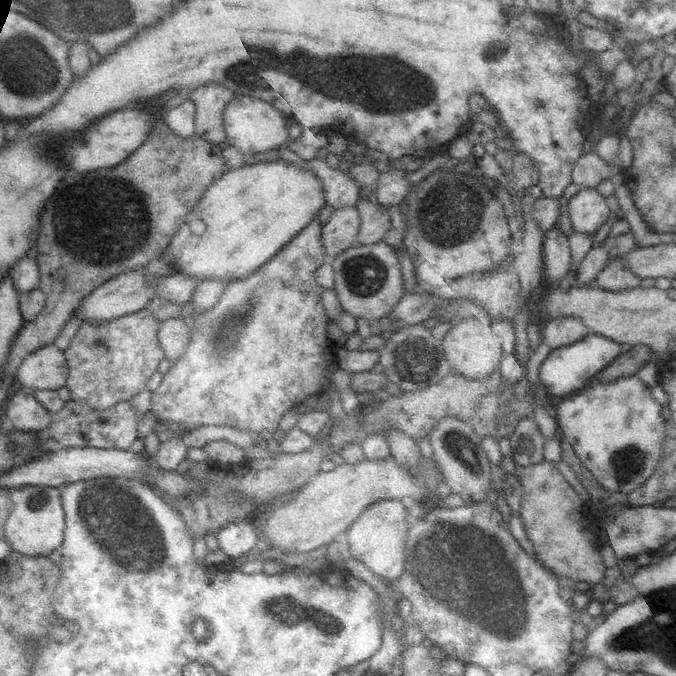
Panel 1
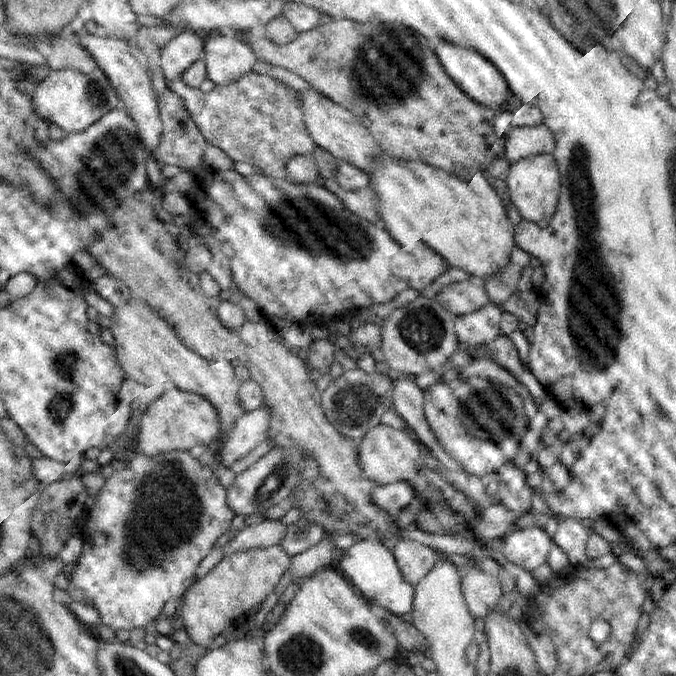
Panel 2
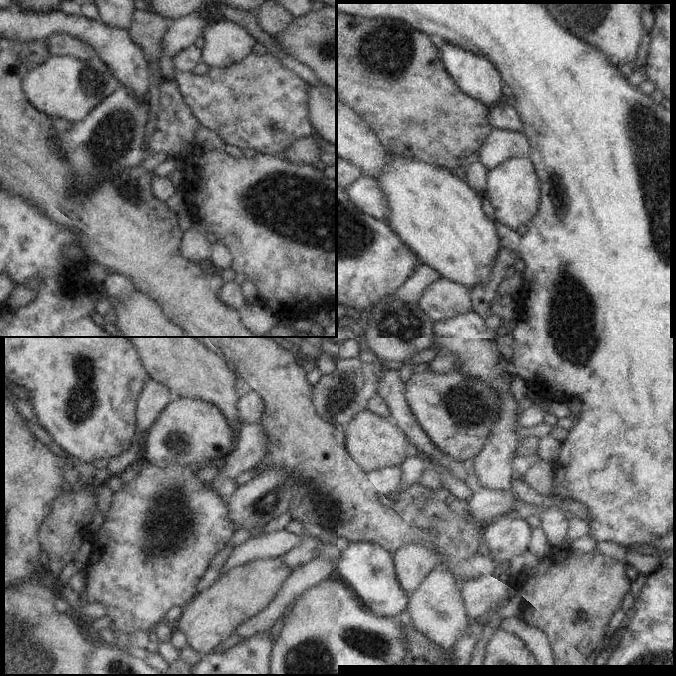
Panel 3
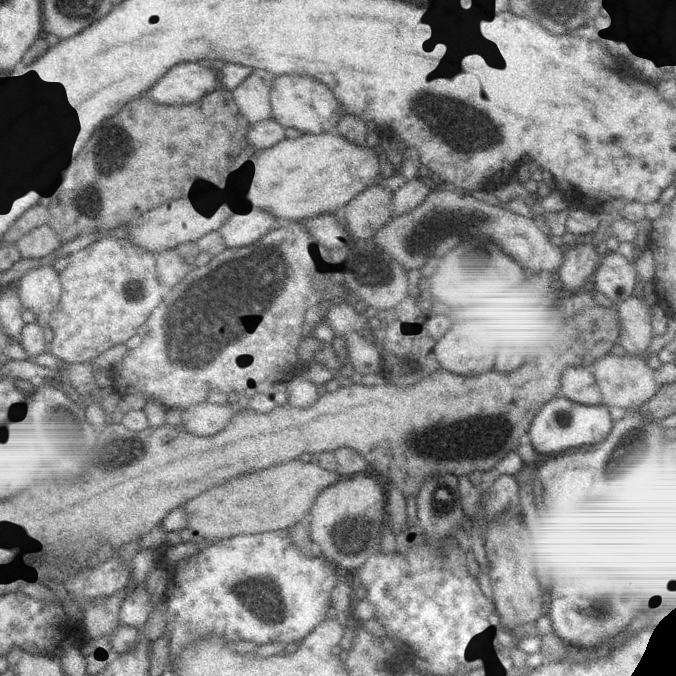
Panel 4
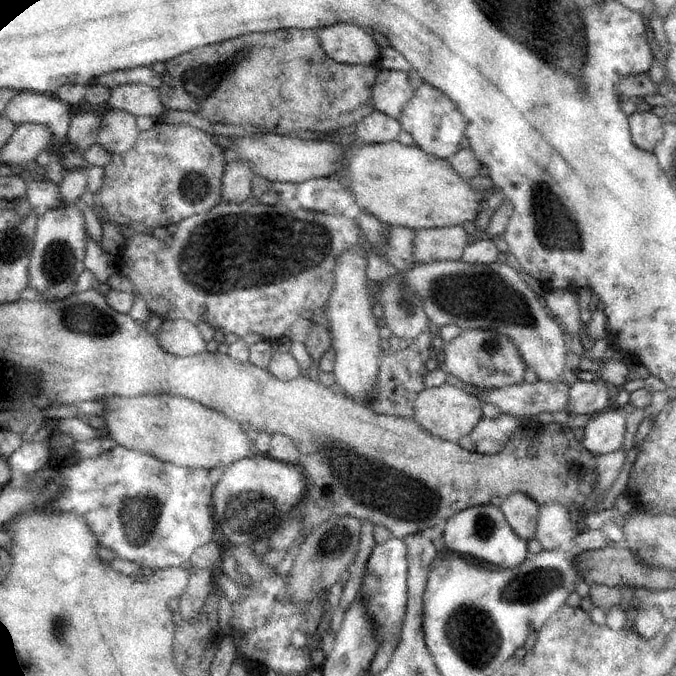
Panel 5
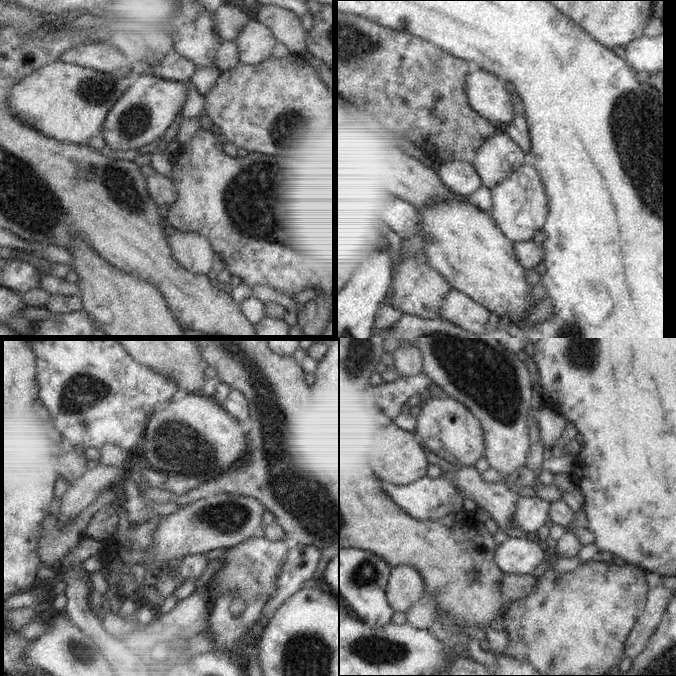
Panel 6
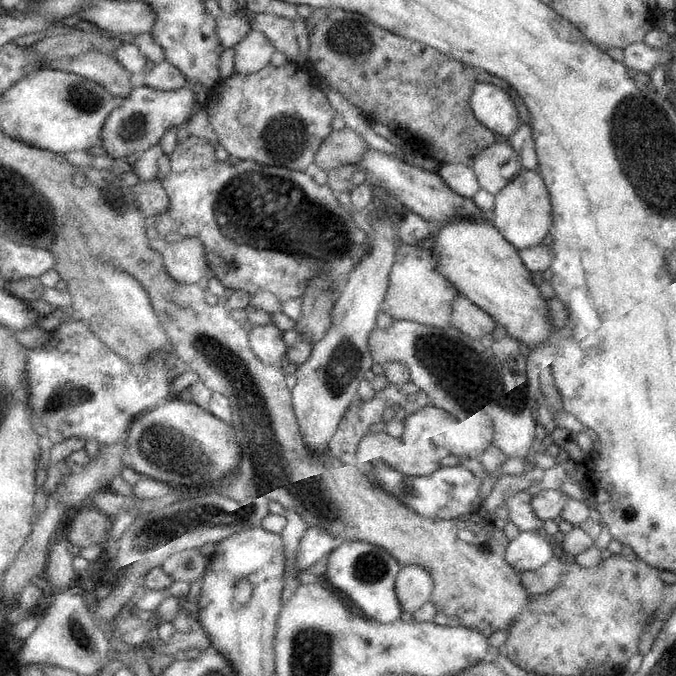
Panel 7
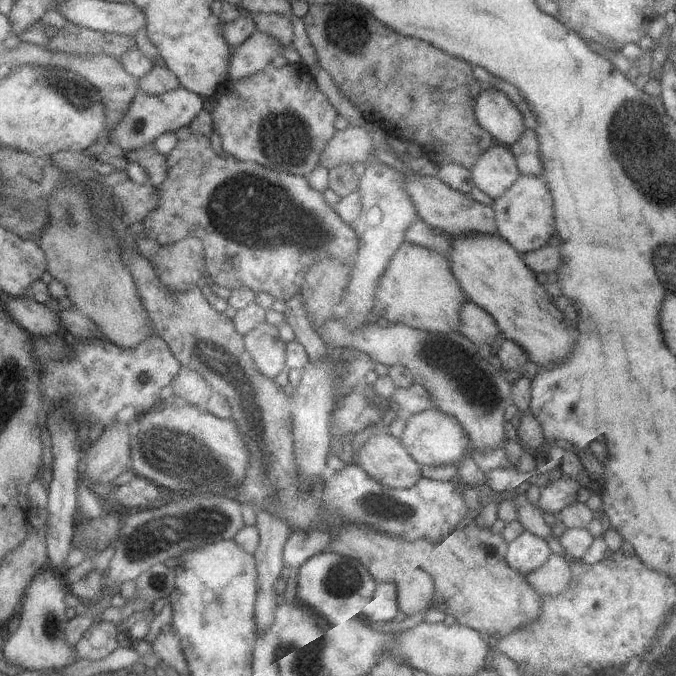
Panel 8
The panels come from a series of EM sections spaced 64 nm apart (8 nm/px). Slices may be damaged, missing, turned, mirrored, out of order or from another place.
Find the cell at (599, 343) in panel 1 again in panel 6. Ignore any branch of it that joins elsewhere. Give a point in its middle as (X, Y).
(360, 577)

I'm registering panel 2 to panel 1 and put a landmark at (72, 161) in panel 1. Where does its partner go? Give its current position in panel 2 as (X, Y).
(433, 30)

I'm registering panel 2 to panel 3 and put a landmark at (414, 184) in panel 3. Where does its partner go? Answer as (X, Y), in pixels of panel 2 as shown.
(422, 194)

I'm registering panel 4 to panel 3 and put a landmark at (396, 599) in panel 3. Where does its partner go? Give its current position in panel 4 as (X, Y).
(598, 412)

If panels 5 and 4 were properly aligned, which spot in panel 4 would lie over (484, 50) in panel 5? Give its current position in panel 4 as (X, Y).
(310, 17)

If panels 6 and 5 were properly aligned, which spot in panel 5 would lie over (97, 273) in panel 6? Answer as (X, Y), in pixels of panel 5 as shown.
(105, 405)

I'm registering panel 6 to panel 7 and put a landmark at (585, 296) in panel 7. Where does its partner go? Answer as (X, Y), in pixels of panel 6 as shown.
(584, 291)

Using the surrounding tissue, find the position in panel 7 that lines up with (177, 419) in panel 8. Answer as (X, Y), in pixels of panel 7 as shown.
(177, 417)

